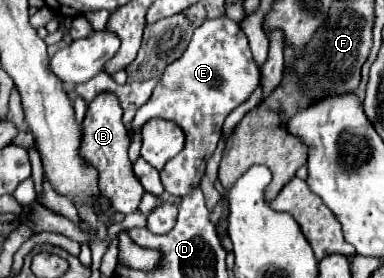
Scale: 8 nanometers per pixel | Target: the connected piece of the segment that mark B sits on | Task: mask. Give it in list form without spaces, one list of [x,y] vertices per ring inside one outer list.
[[[98,93],[96,99],[88,103],[86,117],[82,121],[82,147],[86,159],[98,169],[100,175],[100,191],[104,197],[112,199],[112,211],[132,213],[136,211],[144,189],[132,171],[132,163],[128,159],[130,135],[122,123],[122,107],[114,93]]]

